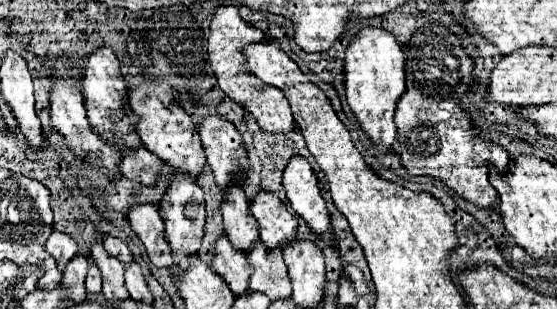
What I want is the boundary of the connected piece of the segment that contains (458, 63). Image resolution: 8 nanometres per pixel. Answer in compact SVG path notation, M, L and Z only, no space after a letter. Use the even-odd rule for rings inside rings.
M432 24L426 30L416 32L404 52L408 56L408 90L400 98L394 116L402 166L412 176L430 176L444 182L450 190L478 208L492 208L492 204L498 202L498 194L488 180L488 158L506 158L502 174L508 172L510 158L502 146L480 140L474 134L470 116L460 108L460 100L468 94L472 80L472 58L464 52L460 38L450 34L444 24ZM482 158L486 158L486 164Z

